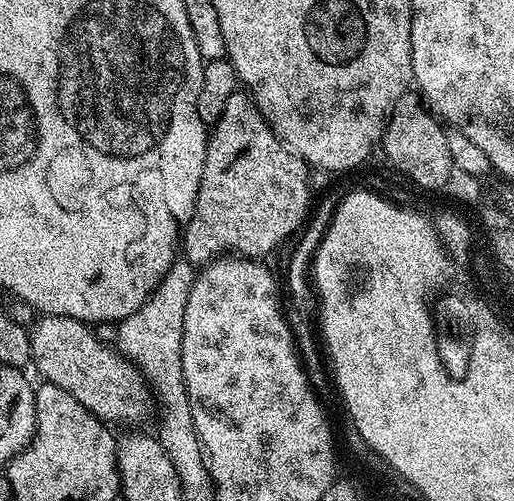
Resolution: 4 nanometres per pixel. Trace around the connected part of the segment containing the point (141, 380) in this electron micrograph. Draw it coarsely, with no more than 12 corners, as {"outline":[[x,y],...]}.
{"outline":[[87,322],[29,330],[43,382],[138,427],[156,405],[141,369]]}

